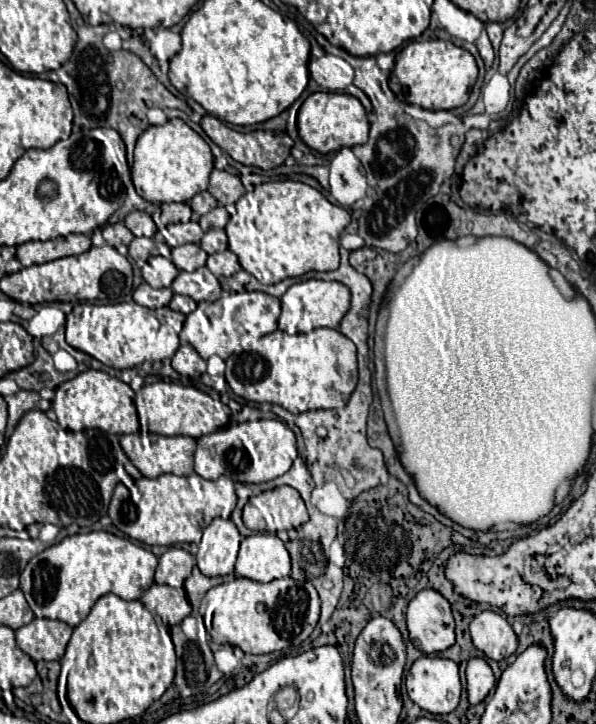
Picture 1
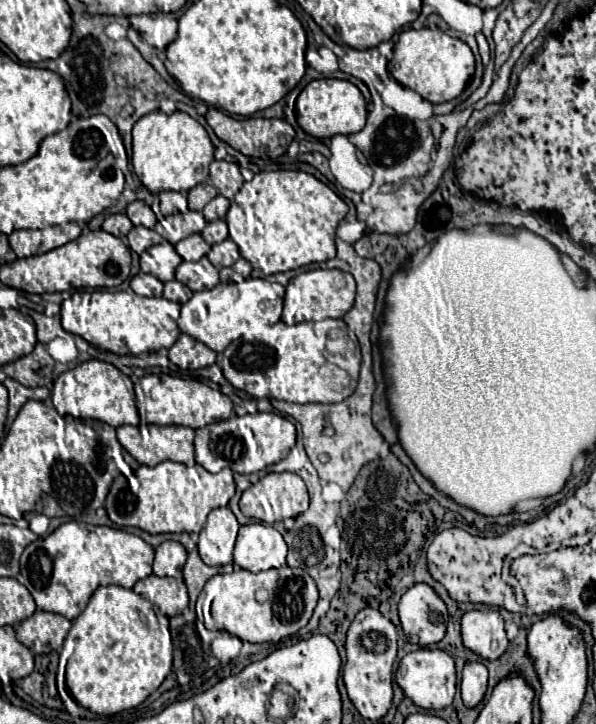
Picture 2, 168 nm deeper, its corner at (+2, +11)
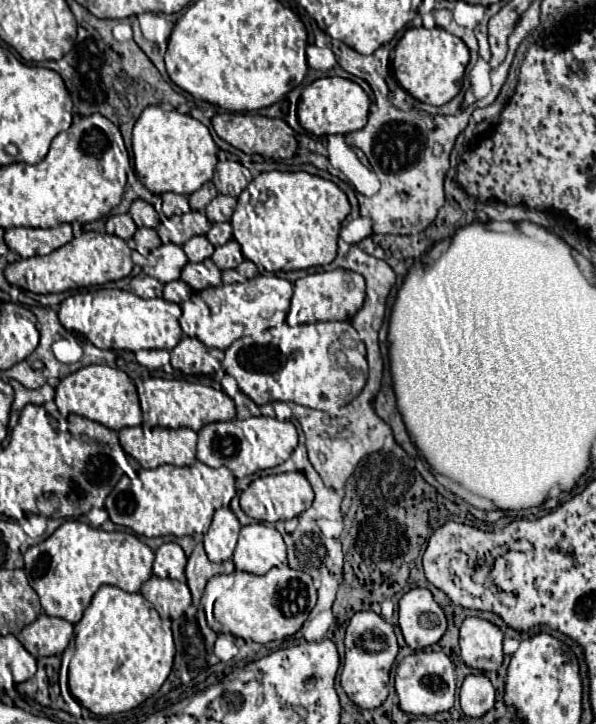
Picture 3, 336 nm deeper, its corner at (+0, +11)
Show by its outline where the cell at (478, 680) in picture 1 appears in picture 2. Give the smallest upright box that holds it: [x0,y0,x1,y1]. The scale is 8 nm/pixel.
[462,663,488,707]

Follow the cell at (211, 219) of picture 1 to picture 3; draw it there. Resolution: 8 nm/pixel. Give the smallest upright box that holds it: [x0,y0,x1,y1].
[206,195,236,225]

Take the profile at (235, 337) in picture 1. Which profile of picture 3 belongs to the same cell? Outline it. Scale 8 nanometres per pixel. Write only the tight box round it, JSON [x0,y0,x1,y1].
[178,275,292,349]

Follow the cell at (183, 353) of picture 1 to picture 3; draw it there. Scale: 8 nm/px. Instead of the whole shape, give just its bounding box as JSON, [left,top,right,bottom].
[170,335,224,375]

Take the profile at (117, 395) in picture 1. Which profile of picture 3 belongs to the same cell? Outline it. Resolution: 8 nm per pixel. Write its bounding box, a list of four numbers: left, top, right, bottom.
[60,365,142,431]

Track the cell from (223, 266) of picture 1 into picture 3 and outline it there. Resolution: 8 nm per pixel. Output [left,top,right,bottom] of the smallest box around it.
[212,239,244,271]

